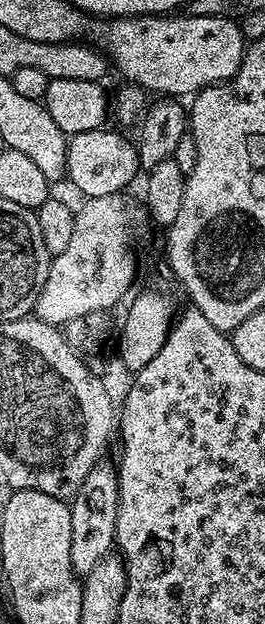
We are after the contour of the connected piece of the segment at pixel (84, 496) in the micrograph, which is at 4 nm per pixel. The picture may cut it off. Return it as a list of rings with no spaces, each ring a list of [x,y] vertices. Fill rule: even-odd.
[[[106,460],[95,463],[76,492],[71,507],[71,543],[69,560],[73,560],[76,575],[86,576],[115,546],[117,528],[117,504],[119,503],[119,476],[114,465]]]

